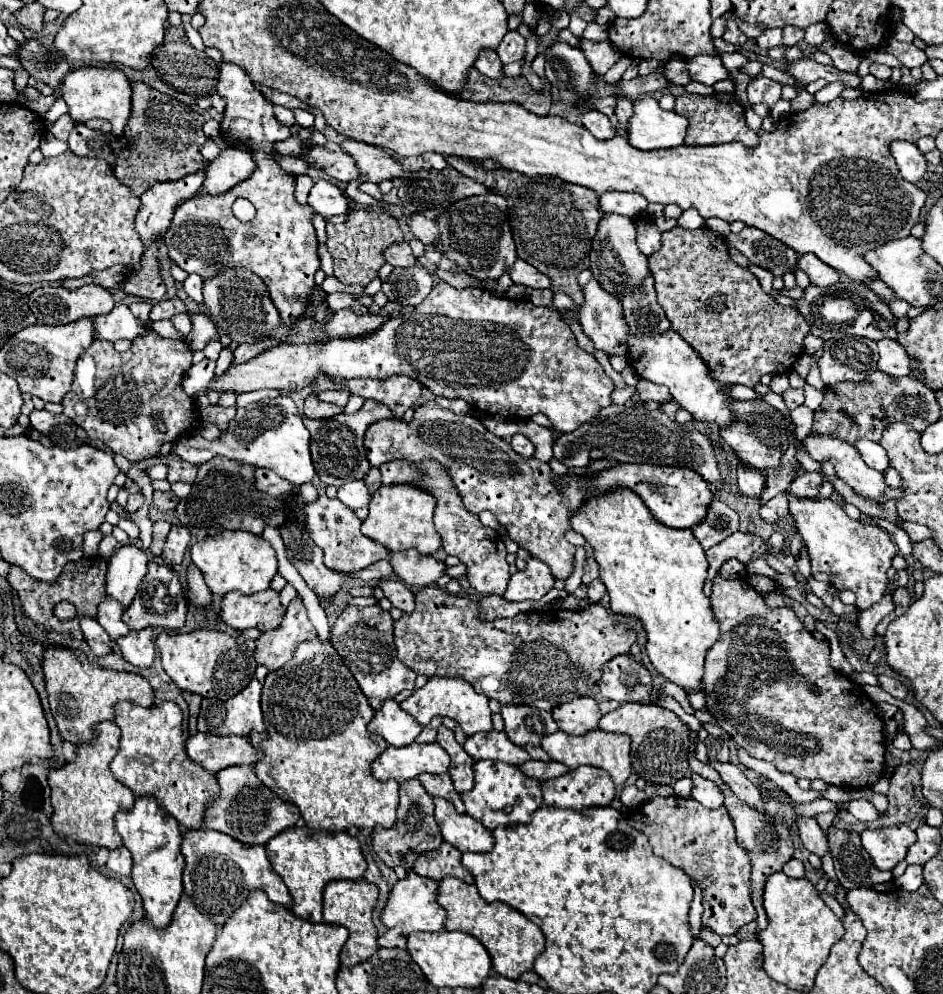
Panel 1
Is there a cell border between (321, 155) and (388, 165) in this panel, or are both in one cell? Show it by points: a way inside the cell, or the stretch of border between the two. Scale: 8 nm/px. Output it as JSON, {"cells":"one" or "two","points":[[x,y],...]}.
{"cells":"two","points":[[339,145],[339,147],[343,148],[344,152],[347,152],[347,155],[351,156],[351,159],[355,160],[360,173],[358,181],[347,183]]}

